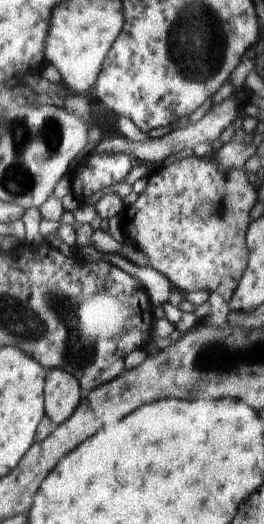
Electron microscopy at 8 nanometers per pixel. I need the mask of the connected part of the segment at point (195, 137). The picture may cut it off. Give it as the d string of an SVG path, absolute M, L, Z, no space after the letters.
M231 95L224 101L221 101L217 107L213 107L211 111L207 112L199 121L192 125L183 125L177 129L172 129L167 132L162 138L151 136L143 141L132 141L127 137L109 136L104 139L100 139L99 144L95 147L95 153L107 153L107 155L127 155L133 160L142 161L143 163L157 163L167 159L171 155L187 148L193 149L199 143L209 143L219 139L223 130L231 125L233 121L242 114L242 110L235 102L234 96Z

